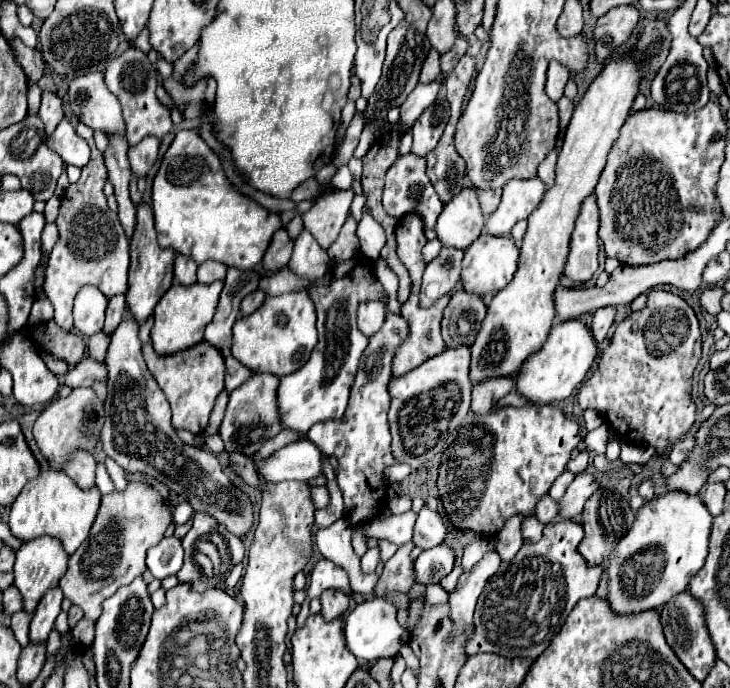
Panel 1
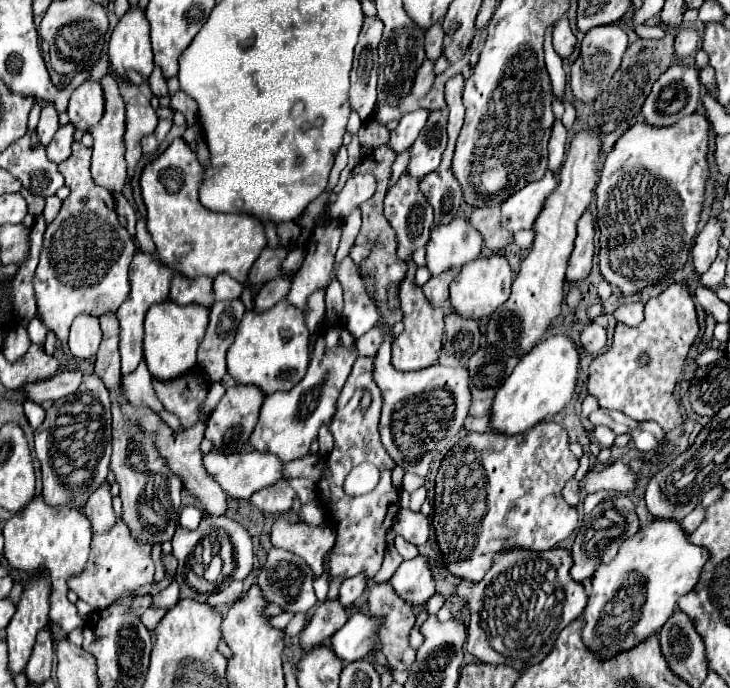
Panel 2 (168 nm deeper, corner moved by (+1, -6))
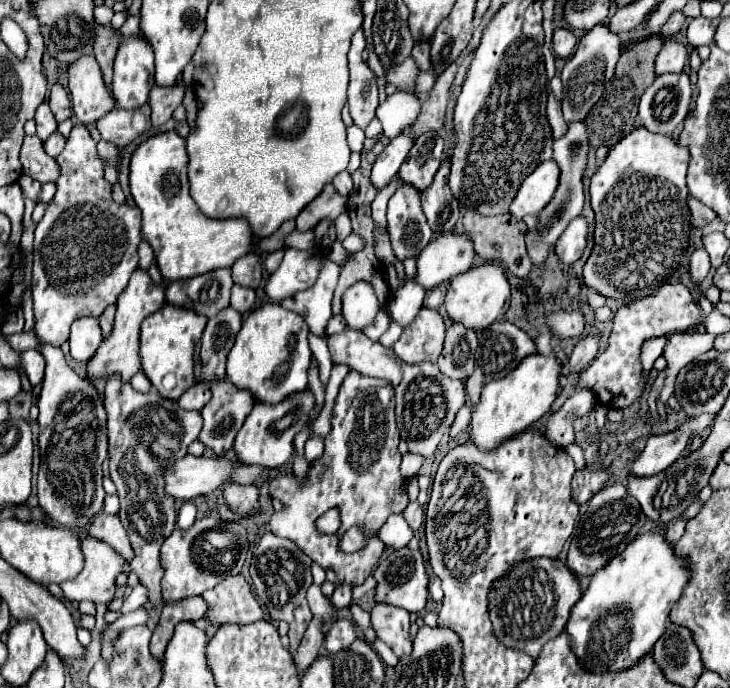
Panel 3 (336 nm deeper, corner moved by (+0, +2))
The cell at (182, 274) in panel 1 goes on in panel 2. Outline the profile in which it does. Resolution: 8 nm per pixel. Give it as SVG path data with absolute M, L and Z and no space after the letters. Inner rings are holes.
M174 275L170 287L170 299L178 305L196 303L196 305L206 305L210 309L216 303L212 291L212 279L210 277L188 279L188 277Z

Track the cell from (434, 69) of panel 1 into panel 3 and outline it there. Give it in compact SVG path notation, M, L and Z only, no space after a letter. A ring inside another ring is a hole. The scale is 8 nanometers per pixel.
M407 57L399 69L387 73L387 81L391 85L395 85L399 91L405 91L405 93L411 93L415 95L415 83L417 83L417 75L419 75L419 69L417 69L417 63L413 61L413 57Z

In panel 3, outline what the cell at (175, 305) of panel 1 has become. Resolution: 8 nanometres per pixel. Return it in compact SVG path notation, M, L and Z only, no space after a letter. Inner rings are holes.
M163 305L141 323L141 367L161 397L177 401L193 381L193 353L201 341L207 317L185 307Z

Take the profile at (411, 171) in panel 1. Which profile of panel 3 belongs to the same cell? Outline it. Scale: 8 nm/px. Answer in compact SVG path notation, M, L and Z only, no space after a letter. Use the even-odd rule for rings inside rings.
M401 183L387 205L387 231L393 253L399 261L419 255L431 239L431 229L425 221L419 193L413 185Z

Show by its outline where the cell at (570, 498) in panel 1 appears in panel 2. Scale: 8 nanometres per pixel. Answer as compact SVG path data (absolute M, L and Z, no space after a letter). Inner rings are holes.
M616 461L614 465L610 465L608 469L596 473L590 471L586 475L586 485L584 491L586 493L596 493L596 491L616 491L616 493L632 493L638 485L638 473L632 473L632 469L622 463Z

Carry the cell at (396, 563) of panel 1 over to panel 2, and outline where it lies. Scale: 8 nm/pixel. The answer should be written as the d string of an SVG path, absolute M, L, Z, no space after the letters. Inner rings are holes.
M378 583L368 591L368 613L382 621L378 639L390 667L406 671L414 661L414 651L408 645L408 635L416 621L414 609L400 601L400 597L392 593L392 587Z

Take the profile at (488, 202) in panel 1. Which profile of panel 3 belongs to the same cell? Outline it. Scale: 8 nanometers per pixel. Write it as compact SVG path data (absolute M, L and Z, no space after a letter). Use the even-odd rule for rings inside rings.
M469 209L465 213L465 217L463 217L463 225L465 225L465 233L469 233L473 237L475 253L481 259L503 265L515 277L527 277L527 273L531 271L533 263L529 261L529 255L527 255L527 249L525 249L527 225L523 221L517 221L509 213L503 213L503 215L481 215L481 213L473 213L473 209Z

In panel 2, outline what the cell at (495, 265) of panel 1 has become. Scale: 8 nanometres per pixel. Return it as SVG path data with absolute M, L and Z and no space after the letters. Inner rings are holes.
M480 255L476 261L470 261L460 269L452 283L450 283L450 303L456 313L464 319L486 319L490 317L504 301L510 297L510 287L512 287L512 269L506 261L504 255Z

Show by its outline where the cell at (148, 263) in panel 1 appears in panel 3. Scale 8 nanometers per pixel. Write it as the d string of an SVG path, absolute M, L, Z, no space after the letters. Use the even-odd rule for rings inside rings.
M137 267L133 271L133 277L129 279L129 285L125 287L121 297L117 299L117 315L115 315L113 333L101 343L95 357L87 363L87 377L91 381L97 375L107 377L109 373L119 373L123 381L129 381L141 369L141 363L139 363L141 361L139 359L139 325L147 315L151 315L153 311L163 307L163 303L165 303L165 287L167 287L165 281L159 283L159 285L153 283L149 273L143 271L141 267Z

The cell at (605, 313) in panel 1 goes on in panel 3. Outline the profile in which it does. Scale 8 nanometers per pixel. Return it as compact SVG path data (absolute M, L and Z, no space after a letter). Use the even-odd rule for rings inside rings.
M601 333L597 335L587 335L583 339L579 339L579 343L575 345L571 357L569 357L569 365L573 371L581 371L585 369L597 355L599 351L599 343L601 343Z

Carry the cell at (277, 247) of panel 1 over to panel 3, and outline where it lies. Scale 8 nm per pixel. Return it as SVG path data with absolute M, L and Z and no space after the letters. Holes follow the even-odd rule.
M247 253L231 267L233 281L243 287L257 289L263 279L263 259L259 253Z

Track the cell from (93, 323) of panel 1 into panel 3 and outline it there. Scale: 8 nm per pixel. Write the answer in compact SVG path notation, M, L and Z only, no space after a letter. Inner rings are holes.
M81 317L71 325L69 345L71 345L71 357L75 361L89 361L99 349L101 341L103 337L97 319Z

